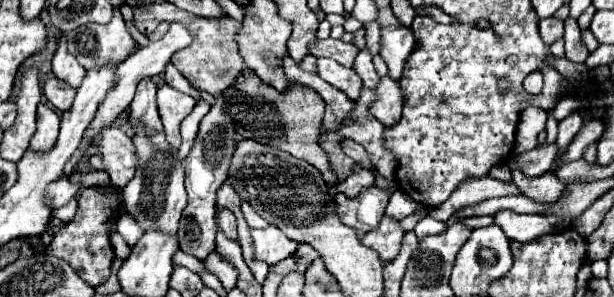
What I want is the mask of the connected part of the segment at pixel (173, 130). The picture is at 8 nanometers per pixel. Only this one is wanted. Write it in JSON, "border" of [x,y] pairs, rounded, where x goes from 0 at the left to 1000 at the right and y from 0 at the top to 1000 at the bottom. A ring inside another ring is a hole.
{"border":[[[274,279],[257,293],[257,374],[267,414],[270,475],[280,495],[293,495],[293,414],[316,367],[316,354],[319,340],[309,320],[287,306]]]}

